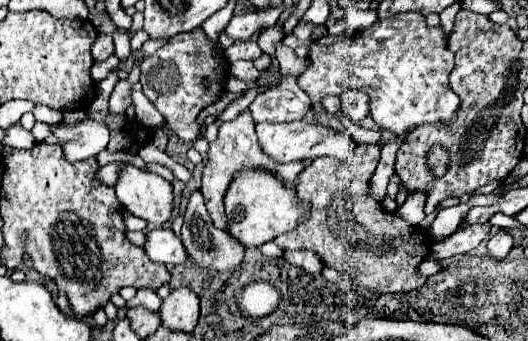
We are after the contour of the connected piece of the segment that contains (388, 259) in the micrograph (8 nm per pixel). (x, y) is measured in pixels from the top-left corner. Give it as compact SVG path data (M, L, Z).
M356 145L348 161L334 157L314 159L296 181L298 199L310 207L310 217L274 241L282 249L310 249L318 253L322 263L334 267L342 277L354 279L359 287L376 293L408 293L426 283L418 267L428 257L432 239L428 231L424 233L424 229L412 227L396 213L384 211L382 203L368 195L378 159L378 145Z

